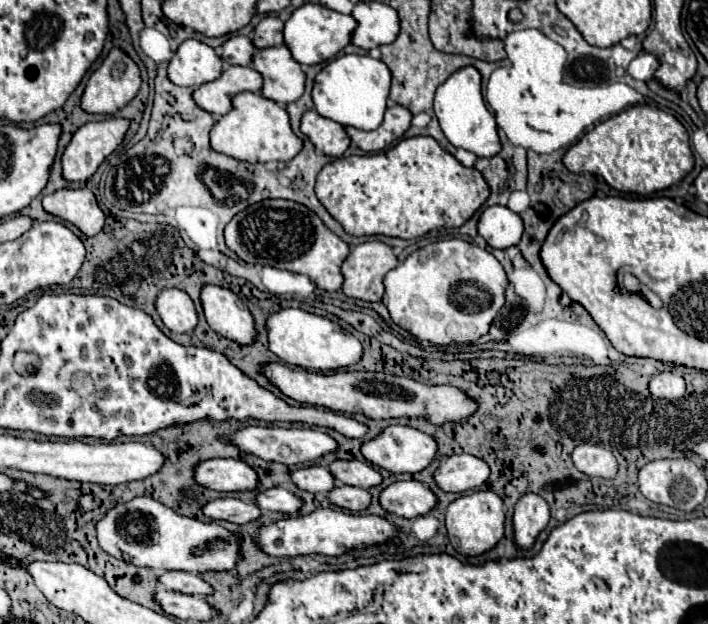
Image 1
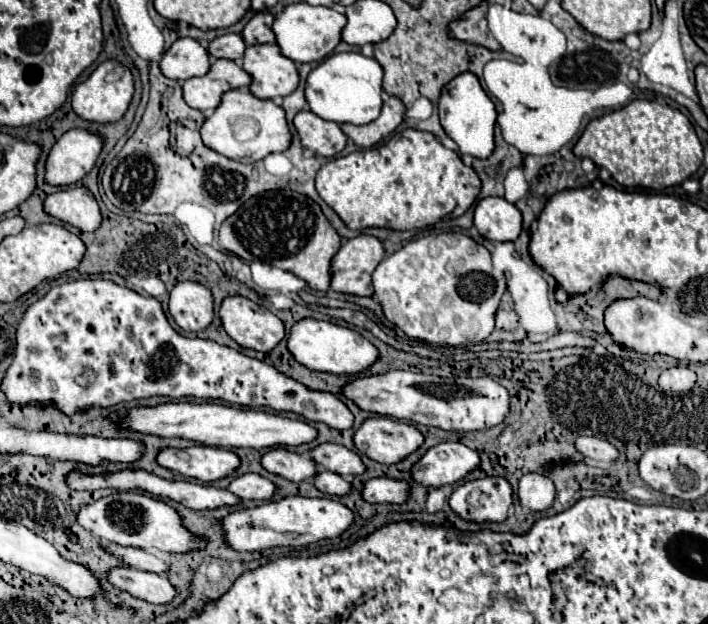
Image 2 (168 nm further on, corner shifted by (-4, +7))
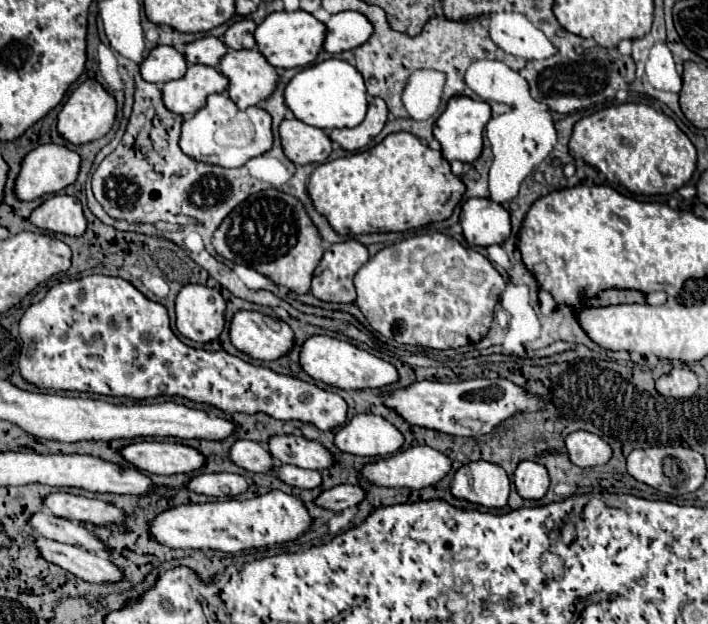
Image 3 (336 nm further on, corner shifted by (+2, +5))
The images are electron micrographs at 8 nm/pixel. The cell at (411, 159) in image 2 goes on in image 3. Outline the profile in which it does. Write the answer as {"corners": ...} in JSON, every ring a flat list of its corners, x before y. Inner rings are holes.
{"corners":[[391,133,379,145,367,151,359,151,335,161,319,165,311,173,309,197,315,209,327,217,331,227,339,235,361,235,361,233,389,233,389,231,409,231,427,223,437,223,449,219,453,209,459,205,465,193,463,181,451,173,449,161,441,151,433,151,429,145,421,143,413,133]]}

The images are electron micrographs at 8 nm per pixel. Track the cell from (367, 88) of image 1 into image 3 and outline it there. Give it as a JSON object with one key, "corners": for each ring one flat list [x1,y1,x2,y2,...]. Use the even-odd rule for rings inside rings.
{"corners":[[333,57,301,69,285,87,285,103,293,115,307,125,327,131,335,127,357,127,367,111,365,79,357,67]]}

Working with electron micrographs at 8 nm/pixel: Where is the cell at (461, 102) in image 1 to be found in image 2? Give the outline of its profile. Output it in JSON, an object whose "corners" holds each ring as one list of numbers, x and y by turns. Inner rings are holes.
{"corners":[[461,73,459,77,455,77,455,81,449,81,443,87,443,93,439,99,439,117,441,117,441,127,457,143,461,155,487,159,493,153,493,147,495,147,493,129,495,129,497,111,493,101,481,89,481,83,473,73]]}

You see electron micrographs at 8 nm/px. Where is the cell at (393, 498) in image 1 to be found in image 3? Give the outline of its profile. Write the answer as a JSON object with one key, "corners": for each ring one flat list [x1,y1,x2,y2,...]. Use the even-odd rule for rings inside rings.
{"corners":[[337,485,329,491,323,491,317,499,317,505,327,507,331,511,343,511,359,505,367,495,367,489,359,485]]}

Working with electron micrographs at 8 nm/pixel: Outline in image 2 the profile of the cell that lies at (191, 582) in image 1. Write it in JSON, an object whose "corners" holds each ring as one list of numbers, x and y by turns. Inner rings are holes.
{"corners":[[103,541,101,547,117,557,119,561,123,561,125,565,131,565,135,569,143,569,143,571,153,571,153,573,165,573,169,567,167,567,167,561,163,557,157,557,155,553,151,551,145,551,145,549,137,549,137,547,121,547,121,545,115,545,115,543,109,543,109,541]]}

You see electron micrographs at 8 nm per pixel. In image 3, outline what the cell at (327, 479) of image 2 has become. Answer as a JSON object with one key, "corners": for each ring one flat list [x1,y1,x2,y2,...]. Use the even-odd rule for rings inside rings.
{"corners":[[279,465,275,469,281,477,281,481,285,481,291,487,299,487,299,489,315,489,323,483,323,477,319,471,311,471,311,469,301,469,301,467,293,467,293,465]]}

